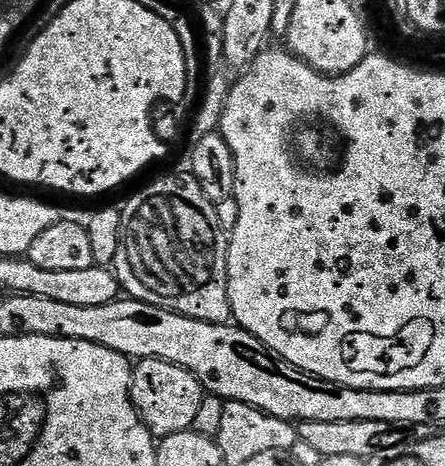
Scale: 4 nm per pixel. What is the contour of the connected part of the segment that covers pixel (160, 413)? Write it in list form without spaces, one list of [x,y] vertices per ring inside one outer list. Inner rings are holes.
[[[140,358],[134,363],[131,371],[131,403],[156,439],[162,440],[177,432],[192,429],[204,397],[203,385],[177,364],[156,358]]]

